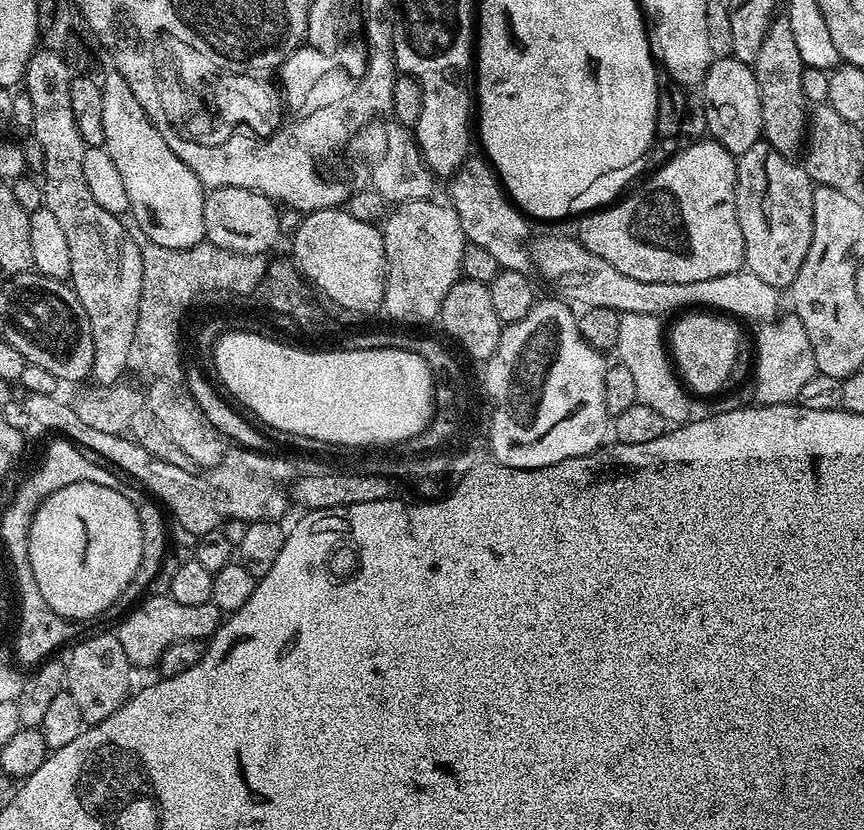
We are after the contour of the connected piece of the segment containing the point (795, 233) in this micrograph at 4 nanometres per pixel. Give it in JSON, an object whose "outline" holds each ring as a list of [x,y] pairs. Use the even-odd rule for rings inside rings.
{"outline":[[[767,142],[750,146],[736,162],[736,213],[744,243],[744,268],[762,278],[767,285],[779,290],[791,289],[812,237],[812,190],[814,183],[795,159],[783,156]]]}

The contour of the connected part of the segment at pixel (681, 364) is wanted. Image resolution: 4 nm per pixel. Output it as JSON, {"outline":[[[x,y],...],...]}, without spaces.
{"outline":[[[704,310],[697,311],[695,314],[697,316],[690,316],[694,314],[681,315],[679,317],[681,320],[673,326],[672,336],[670,332],[670,360],[689,393],[695,394],[696,396],[697,394],[704,396],[700,398],[712,398],[724,388],[726,378],[730,378],[730,370],[734,370],[736,357],[741,355],[740,332],[731,324],[733,321],[725,318],[723,315],[709,314]]]}

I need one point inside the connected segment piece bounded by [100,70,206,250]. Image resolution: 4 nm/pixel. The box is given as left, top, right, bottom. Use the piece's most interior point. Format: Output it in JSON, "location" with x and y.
{"location":[168,200]}

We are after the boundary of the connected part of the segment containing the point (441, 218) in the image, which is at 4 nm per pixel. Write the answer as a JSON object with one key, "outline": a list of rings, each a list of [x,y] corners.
{"outline":[[[436,198],[397,204],[382,224],[384,302],[382,312],[404,324],[435,321],[450,286],[461,279],[466,239],[455,210]]]}

